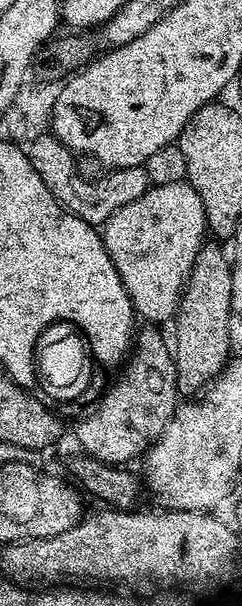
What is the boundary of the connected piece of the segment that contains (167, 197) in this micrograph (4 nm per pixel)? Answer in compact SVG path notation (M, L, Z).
M184 182L182 184L157 184L148 187L145 194L141 194L141 198L130 201L127 204L121 204L107 219L107 223L102 225L101 235L103 237L103 245L109 254L109 258L113 262L113 266L117 270L117 274L121 278L121 282L125 286L125 290L129 294L131 304L135 307L136 317L145 319L147 322L159 322L155 320L170 321L175 313L179 311L179 298L183 295L183 285L186 284L189 274L193 270L193 262L197 258L197 254L205 243L205 237L208 235L207 215L205 214L205 206L201 202L201 198L197 194L197 190L193 190L190 184Z

